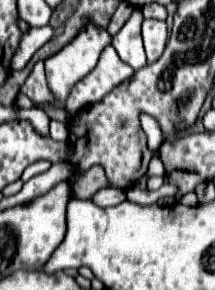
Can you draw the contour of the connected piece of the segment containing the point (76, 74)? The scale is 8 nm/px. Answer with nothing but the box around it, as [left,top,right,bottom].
[44,23,112,107]

